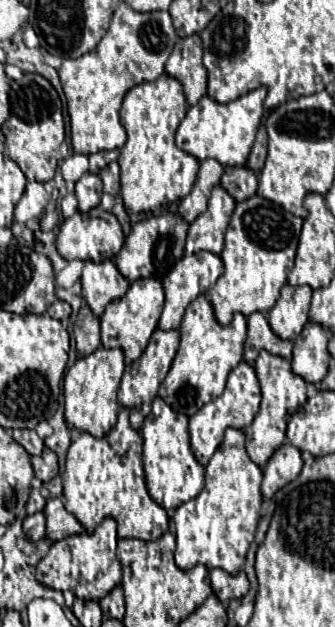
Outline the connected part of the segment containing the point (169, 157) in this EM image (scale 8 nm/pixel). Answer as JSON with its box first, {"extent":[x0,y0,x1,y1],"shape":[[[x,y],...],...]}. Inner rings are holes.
{"extent":[119,73,199,211],"shape":[[[167,73],[127,91],[121,107],[121,123],[127,131],[127,143],[119,155],[121,197],[127,211],[155,211],[167,203],[183,199],[191,191],[199,161],[175,145],[175,131],[183,121],[187,107],[181,81]]]}

